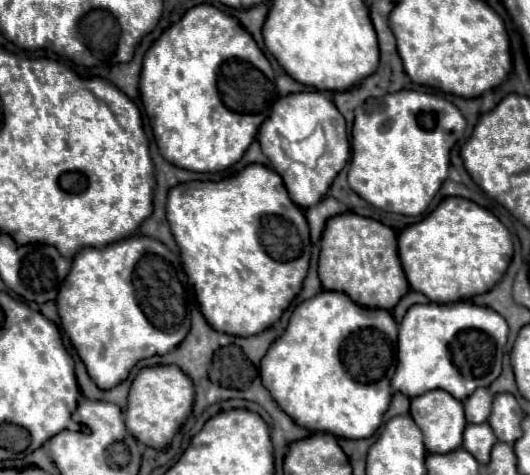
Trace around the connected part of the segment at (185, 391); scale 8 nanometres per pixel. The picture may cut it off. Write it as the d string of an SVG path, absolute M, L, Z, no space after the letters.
M157 365L141 369L131 385L129 403L125 411L125 425L129 433L147 447L167 449L173 435L179 431L193 407L193 383L177 365Z

